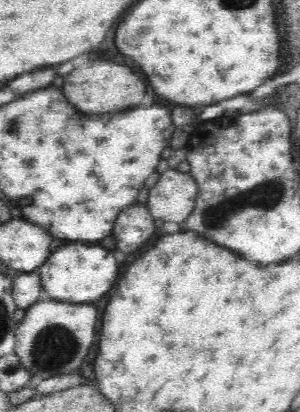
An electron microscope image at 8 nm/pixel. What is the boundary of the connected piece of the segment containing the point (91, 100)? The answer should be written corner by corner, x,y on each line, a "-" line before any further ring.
90,65
84,69
74,69
66,81
64,81
64,97
68,104
74,105
78,111
82,113
116,113
116,111
124,111
130,109
134,105
138,105
146,93
146,85
142,83
140,77
136,77
128,67
124,65

